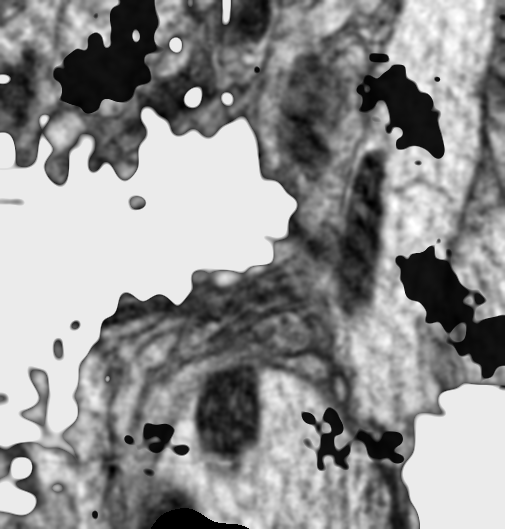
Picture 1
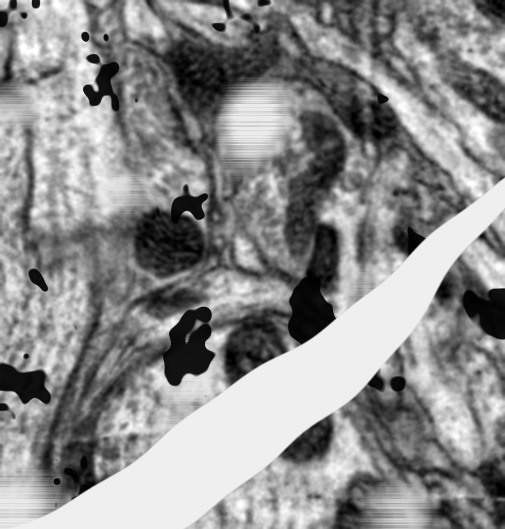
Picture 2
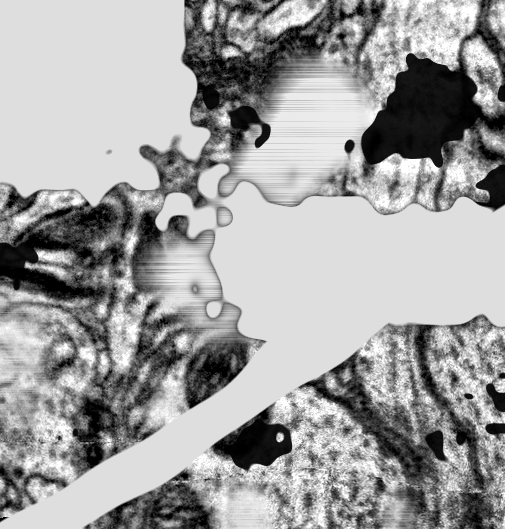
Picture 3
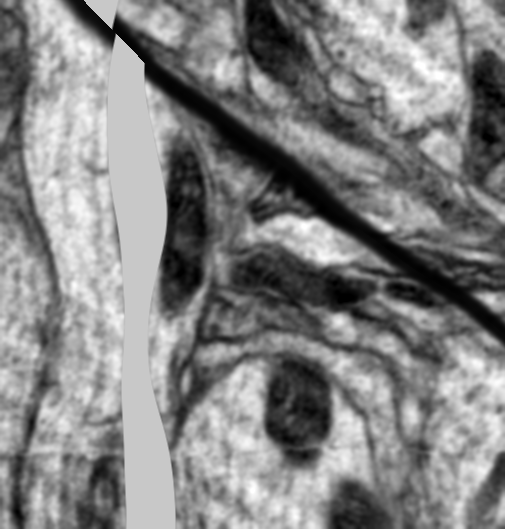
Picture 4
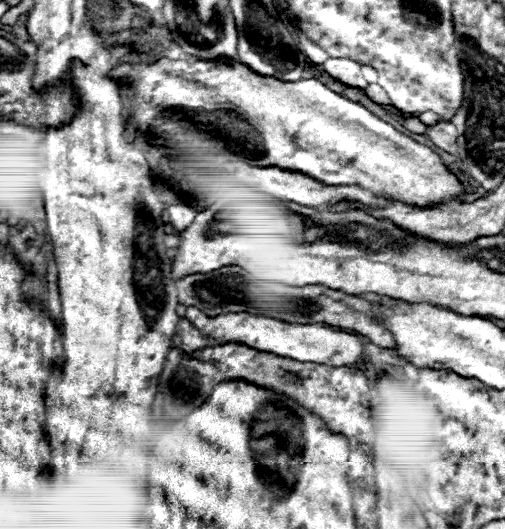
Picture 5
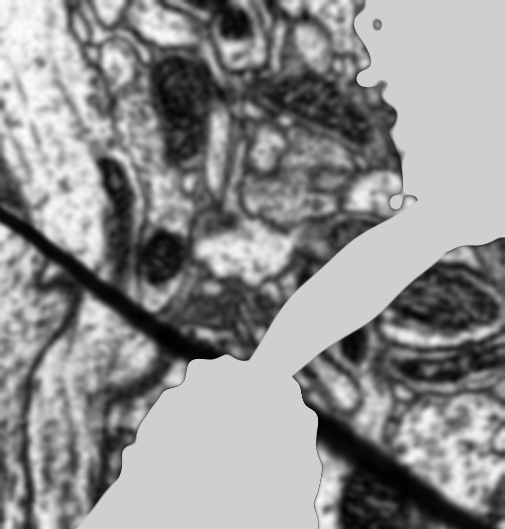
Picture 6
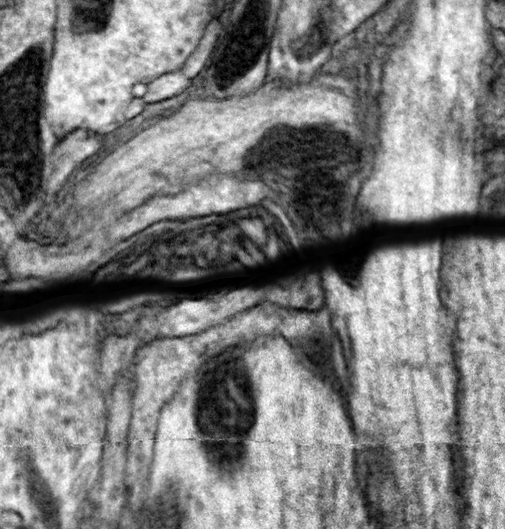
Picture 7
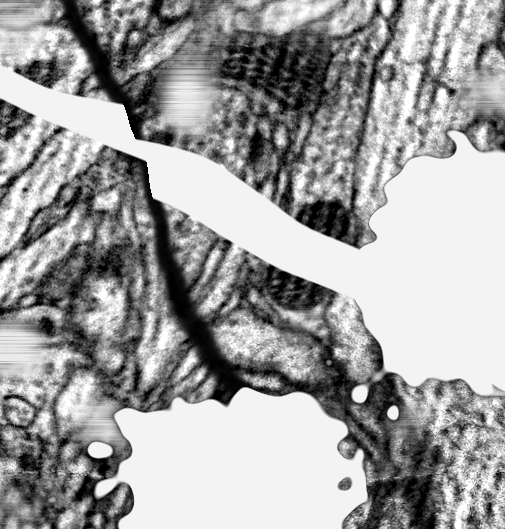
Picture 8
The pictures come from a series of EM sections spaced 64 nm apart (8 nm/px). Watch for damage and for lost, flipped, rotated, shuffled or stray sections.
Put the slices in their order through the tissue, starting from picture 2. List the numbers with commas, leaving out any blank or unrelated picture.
2, 8, 3, 6, 1, 4, 7, 5

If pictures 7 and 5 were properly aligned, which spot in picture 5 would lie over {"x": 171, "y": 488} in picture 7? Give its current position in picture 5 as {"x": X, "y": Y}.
{"x": 331, "y": 508}

